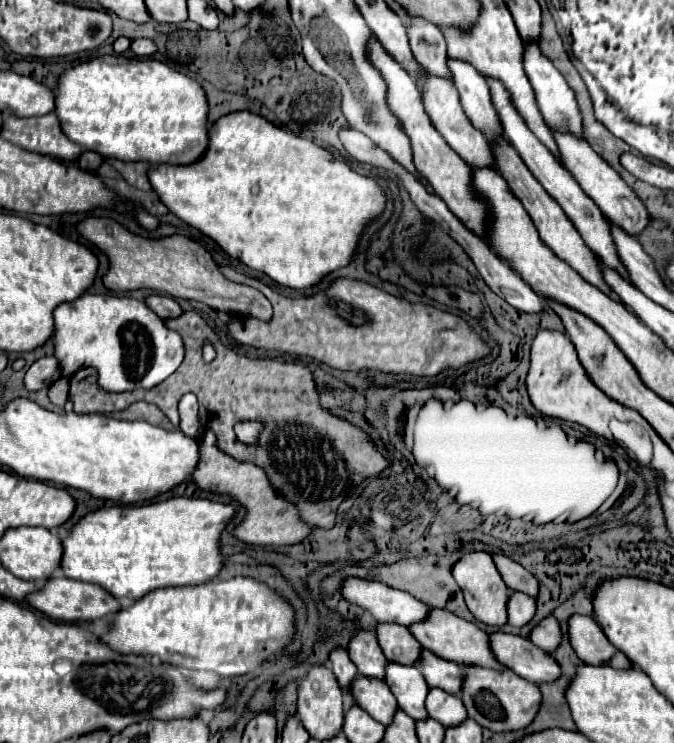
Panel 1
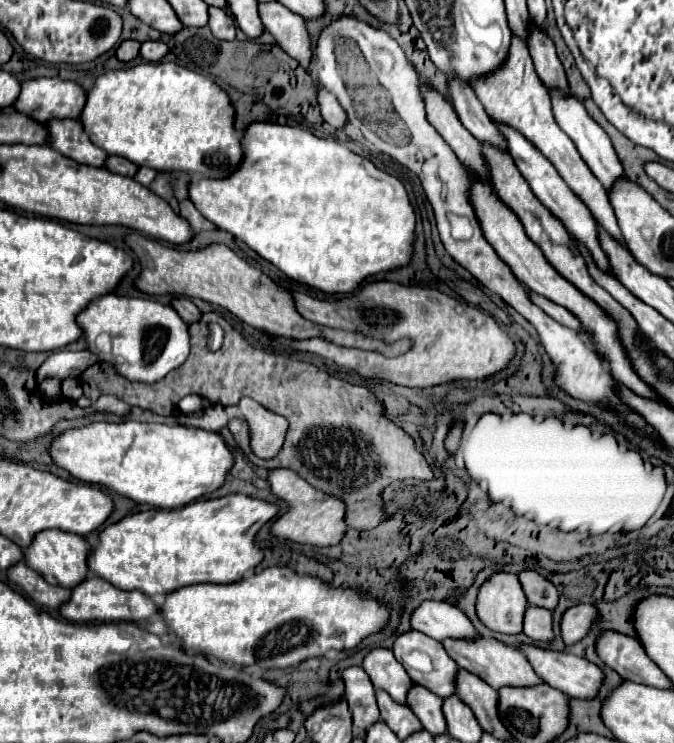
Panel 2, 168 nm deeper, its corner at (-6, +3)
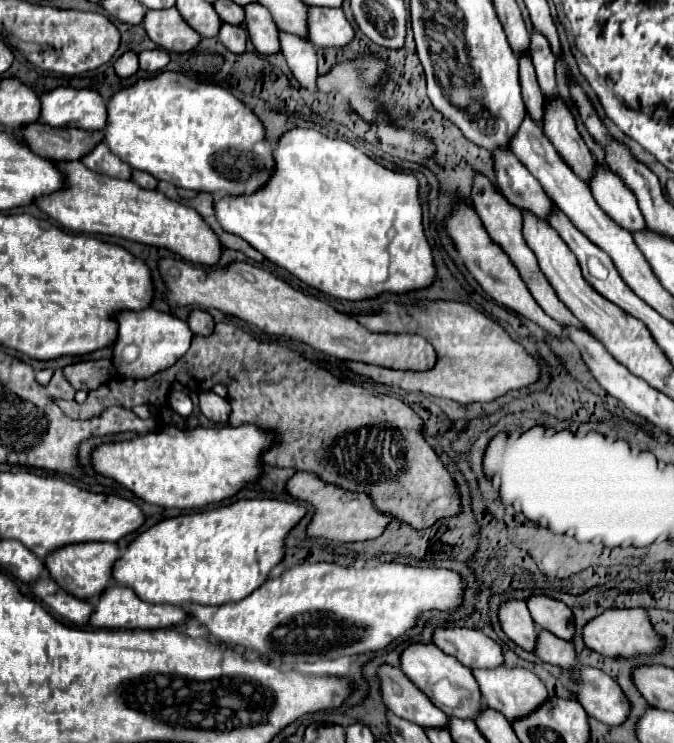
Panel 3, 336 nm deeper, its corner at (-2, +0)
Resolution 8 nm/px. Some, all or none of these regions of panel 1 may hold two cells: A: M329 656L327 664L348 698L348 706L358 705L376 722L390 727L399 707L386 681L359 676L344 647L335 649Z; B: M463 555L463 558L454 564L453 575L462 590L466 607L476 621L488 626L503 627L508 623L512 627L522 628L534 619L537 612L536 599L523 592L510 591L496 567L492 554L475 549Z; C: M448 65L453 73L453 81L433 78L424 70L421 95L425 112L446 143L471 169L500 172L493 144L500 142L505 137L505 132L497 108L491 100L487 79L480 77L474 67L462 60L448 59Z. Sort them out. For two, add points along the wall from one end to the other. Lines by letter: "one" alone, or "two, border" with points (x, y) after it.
A: two, border (358, 675), (351, 683), (350, 689), (351, 697), (357, 704)
B: two, border (511, 591), (506, 603), (508, 622)
C: two, border (453, 81), (452, 83), (456, 88), (459, 104), (463, 112), (492, 145)

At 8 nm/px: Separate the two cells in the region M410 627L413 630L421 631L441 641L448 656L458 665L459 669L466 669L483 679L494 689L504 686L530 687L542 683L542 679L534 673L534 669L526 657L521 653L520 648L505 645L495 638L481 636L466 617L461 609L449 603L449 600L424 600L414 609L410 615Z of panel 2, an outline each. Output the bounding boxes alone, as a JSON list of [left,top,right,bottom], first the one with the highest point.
[[410,599,480,642],[442,635,543,689]]

